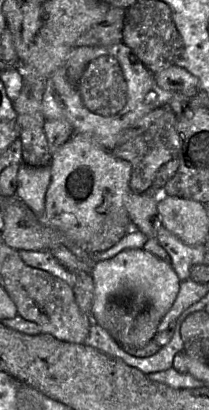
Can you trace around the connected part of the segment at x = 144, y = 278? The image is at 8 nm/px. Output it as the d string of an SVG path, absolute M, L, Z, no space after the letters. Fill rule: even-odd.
M143 248L127 250L111 259L97 262L91 276L94 282L92 316L103 328L107 307L116 300L123 302L133 312L156 313L158 319L162 320L171 309L180 287L180 280L171 263Z

